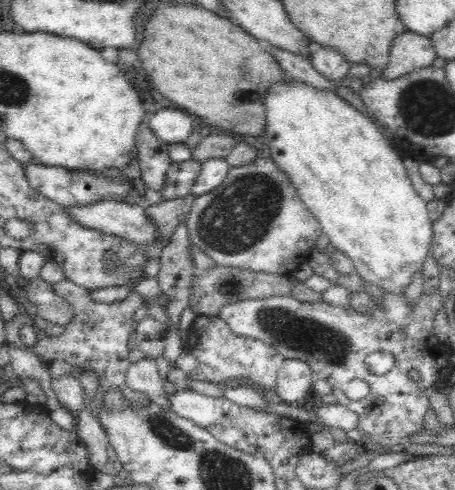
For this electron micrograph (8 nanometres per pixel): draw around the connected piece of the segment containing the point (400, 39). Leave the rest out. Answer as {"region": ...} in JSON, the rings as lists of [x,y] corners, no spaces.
{"region":[[[403,32],[391,43],[388,66],[382,70],[383,79],[394,79],[412,70],[431,66],[436,50],[430,37]]]}

